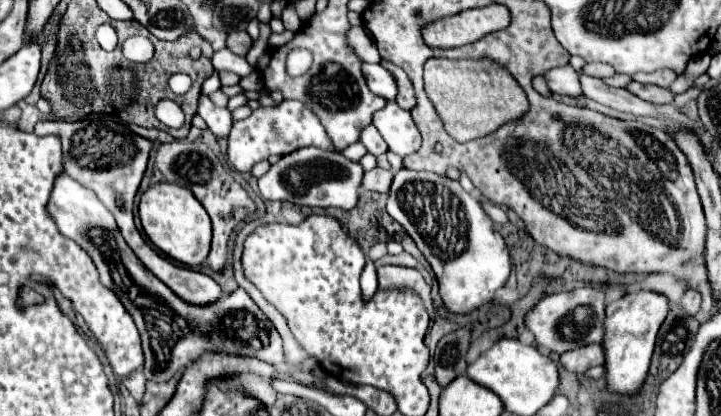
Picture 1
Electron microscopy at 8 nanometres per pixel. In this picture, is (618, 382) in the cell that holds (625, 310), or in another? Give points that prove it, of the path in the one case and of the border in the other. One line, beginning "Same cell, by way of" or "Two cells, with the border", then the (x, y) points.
Same cell, by way of (616, 377)

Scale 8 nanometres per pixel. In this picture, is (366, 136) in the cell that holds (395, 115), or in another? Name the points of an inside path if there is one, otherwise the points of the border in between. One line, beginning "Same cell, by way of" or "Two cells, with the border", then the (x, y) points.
Two cells, with the border (372, 125), (375, 125), (377, 127), (377, 130), (379, 130), (379, 134), (381, 134), (383, 140), (385, 140), (385, 142), (387, 143), (388, 149)

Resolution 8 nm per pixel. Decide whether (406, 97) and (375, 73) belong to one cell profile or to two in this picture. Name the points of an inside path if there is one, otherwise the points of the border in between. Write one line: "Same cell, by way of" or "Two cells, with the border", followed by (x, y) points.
Two cells, with the border (381, 63), (381, 66), (389, 70), (389, 72), (392, 72), (394, 74), (394, 77), (397, 79), (398, 94), (395, 98), (395, 101)

